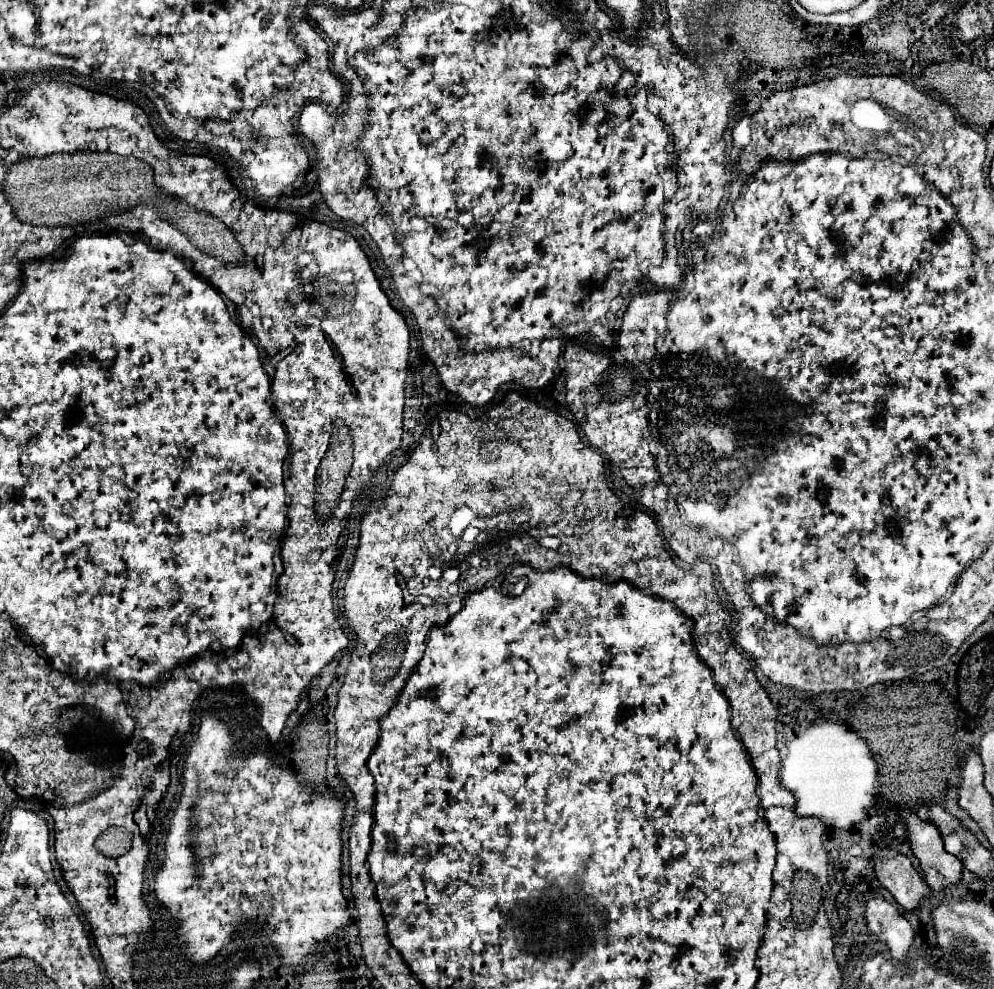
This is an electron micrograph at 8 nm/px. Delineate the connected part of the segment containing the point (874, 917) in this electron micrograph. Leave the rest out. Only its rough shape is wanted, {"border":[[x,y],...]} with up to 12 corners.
{"border":[[878,894],[866,902],[868,930],[904,962],[910,922]]}

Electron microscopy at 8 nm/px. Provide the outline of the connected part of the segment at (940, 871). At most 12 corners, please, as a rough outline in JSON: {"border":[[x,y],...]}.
{"border":[[900,810],[908,846],[926,884],[940,892],[956,884],[962,862],[944,850],[940,830]]}

